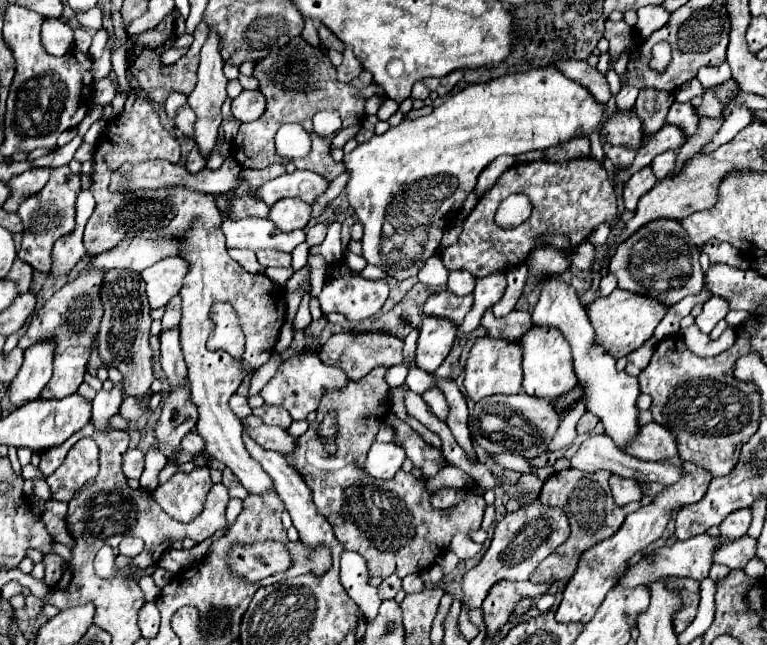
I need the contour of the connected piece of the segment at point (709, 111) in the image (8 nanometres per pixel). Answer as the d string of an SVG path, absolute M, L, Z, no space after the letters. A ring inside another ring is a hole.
M707 92L703 96L703 104L701 108L697 108L699 116L719 116L723 112L723 102L717 100L717 96L713 92Z

